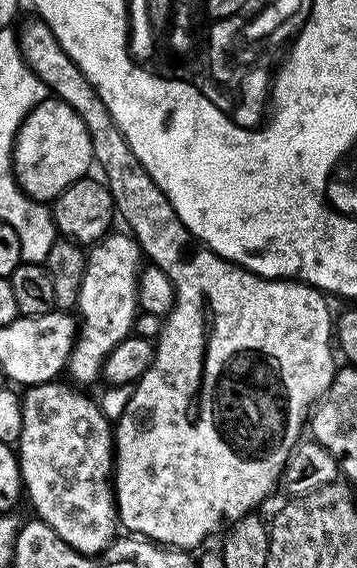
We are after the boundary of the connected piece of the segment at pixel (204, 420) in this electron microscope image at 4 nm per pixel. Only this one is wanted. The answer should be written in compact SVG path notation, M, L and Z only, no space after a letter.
M31 17L22 28L17 28L16 34L18 47L22 50L24 61L34 70L36 77L40 77L40 81L44 81L47 89L62 102L67 103L80 117L80 121L84 121L84 125L88 129L94 159L97 166L98 163L102 166L101 178L106 186L113 190L117 202L121 204L121 214L123 211L127 215L126 223L131 227L129 230L132 232L133 238L137 239L139 247L142 248L143 256L149 262L155 263L160 269L164 269L164 273L168 273L174 286L174 307L169 315L165 316L164 322L161 324L161 331L156 336L154 359L143 375L133 384L132 397L114 427L114 502L118 505L118 522L125 530L126 527L130 530L127 532L149 539L159 545L165 545L170 549L194 549L190 547L200 546L209 535L216 534L218 530L221 532L223 529L238 523L245 515L257 512L259 510L257 507L283 482L286 464L303 438L301 435L302 431L304 435L308 416L314 404L326 394L334 379L336 347L332 342L332 315L330 319L330 307L326 304L327 296L318 288L309 287L307 283L300 283L296 279L269 279L263 275L252 273L248 268L228 262L224 257L220 257L215 251L210 250L209 247L199 243L198 238L180 221L176 209L172 209L168 197L164 197L164 193L156 185L156 181L152 181L152 177L148 177L148 173L144 169L144 165L140 165L136 153L132 153L124 133L120 133L116 121L112 121L104 101L100 101L100 97L92 85L92 81L88 81L88 77L84 77L84 73L80 73L80 69L74 64L72 57L68 57L68 53L64 53L60 41L56 41L52 29L48 29L45 21Z

